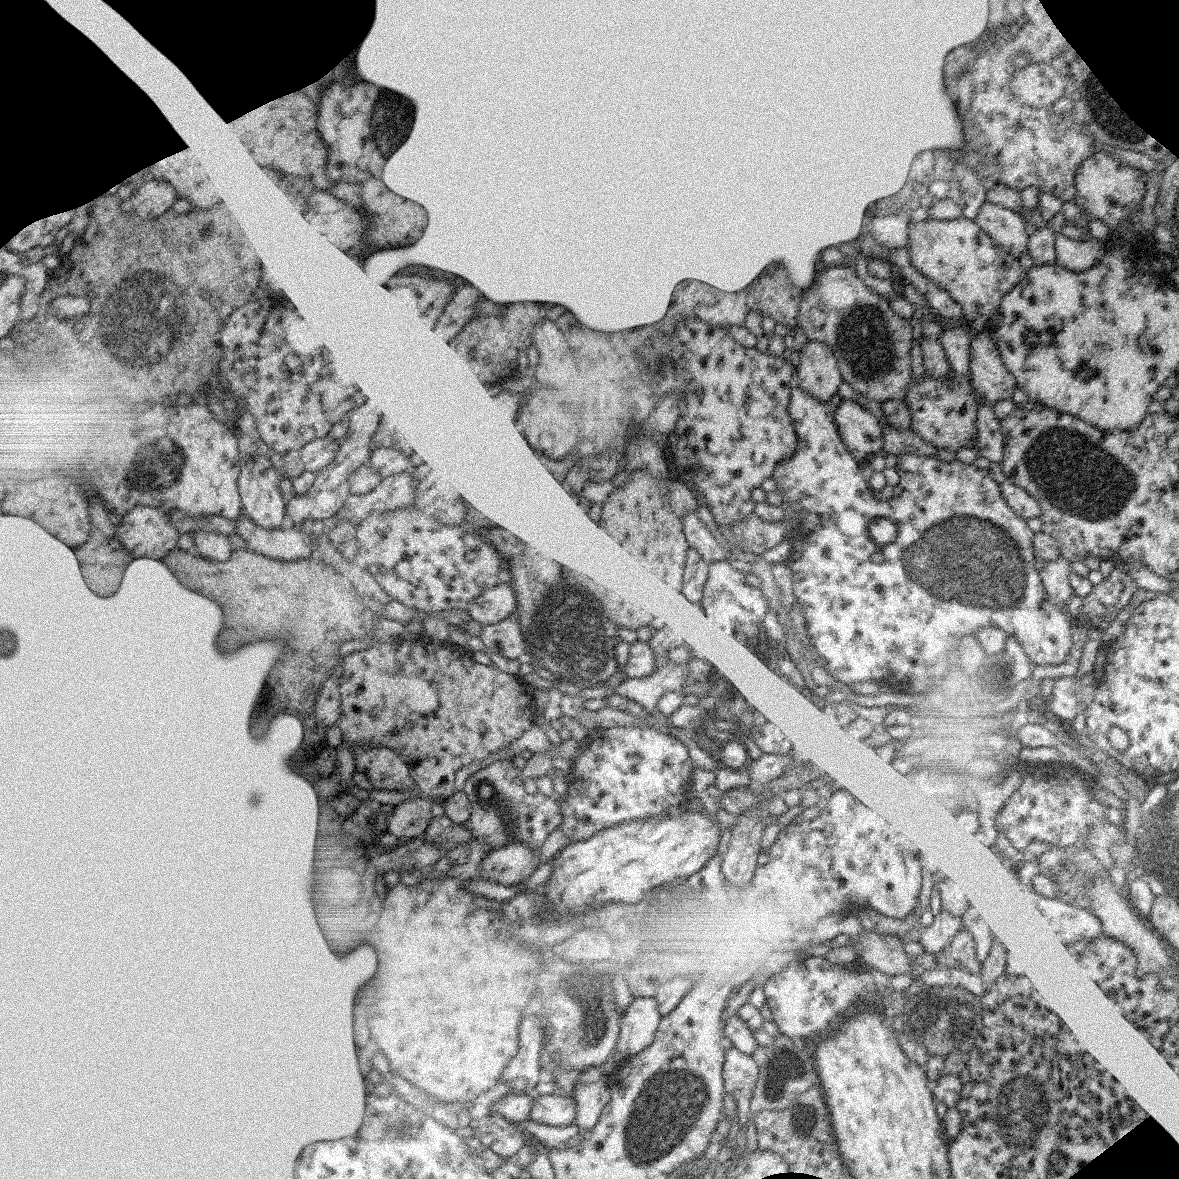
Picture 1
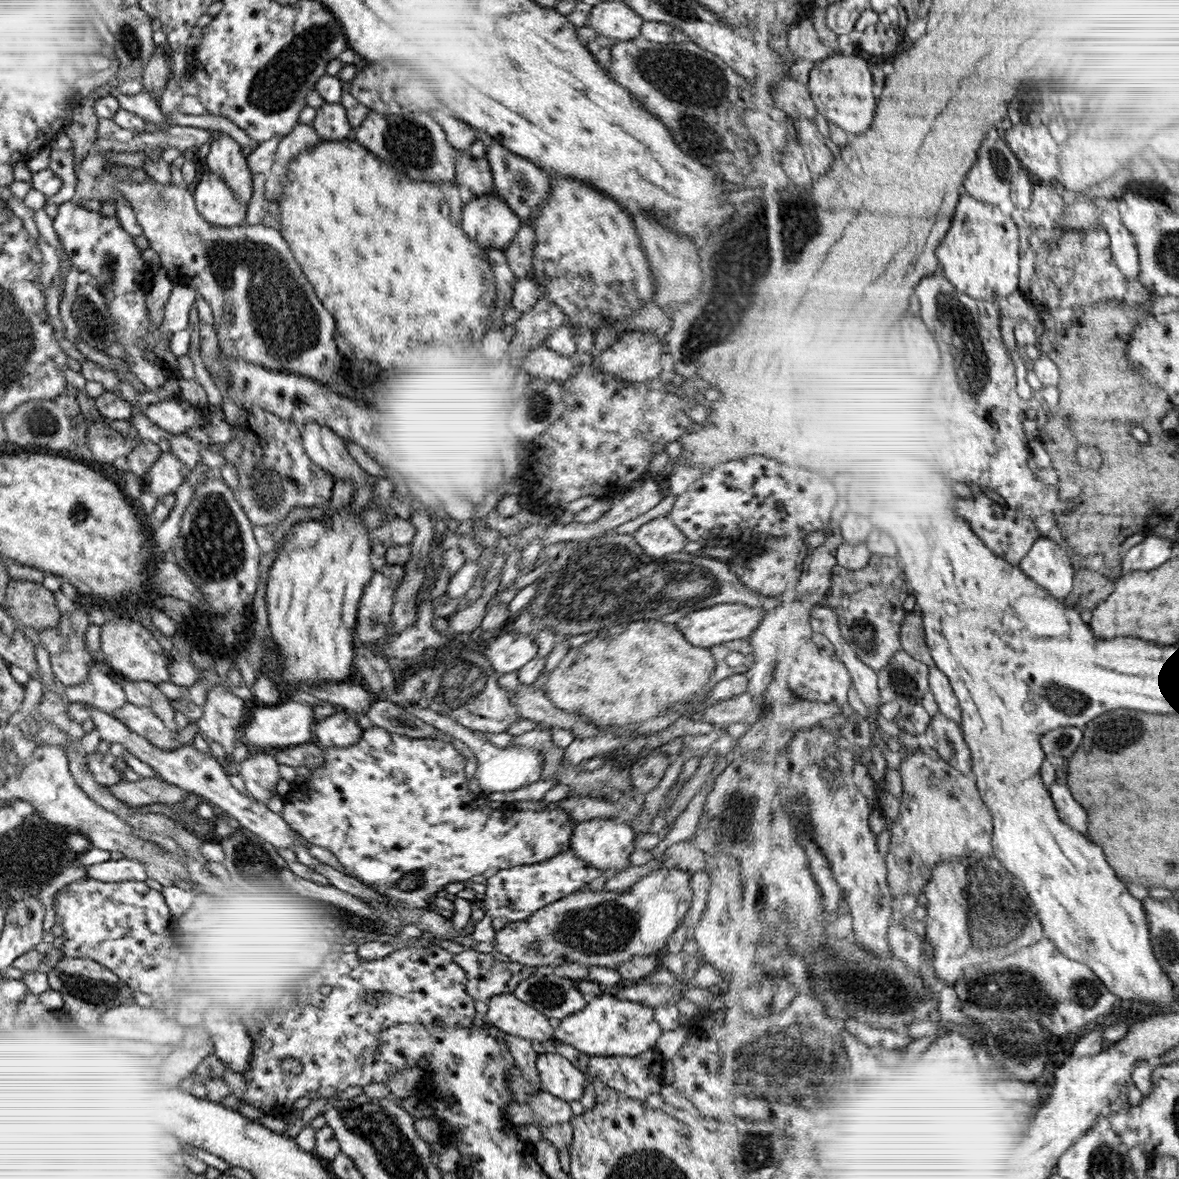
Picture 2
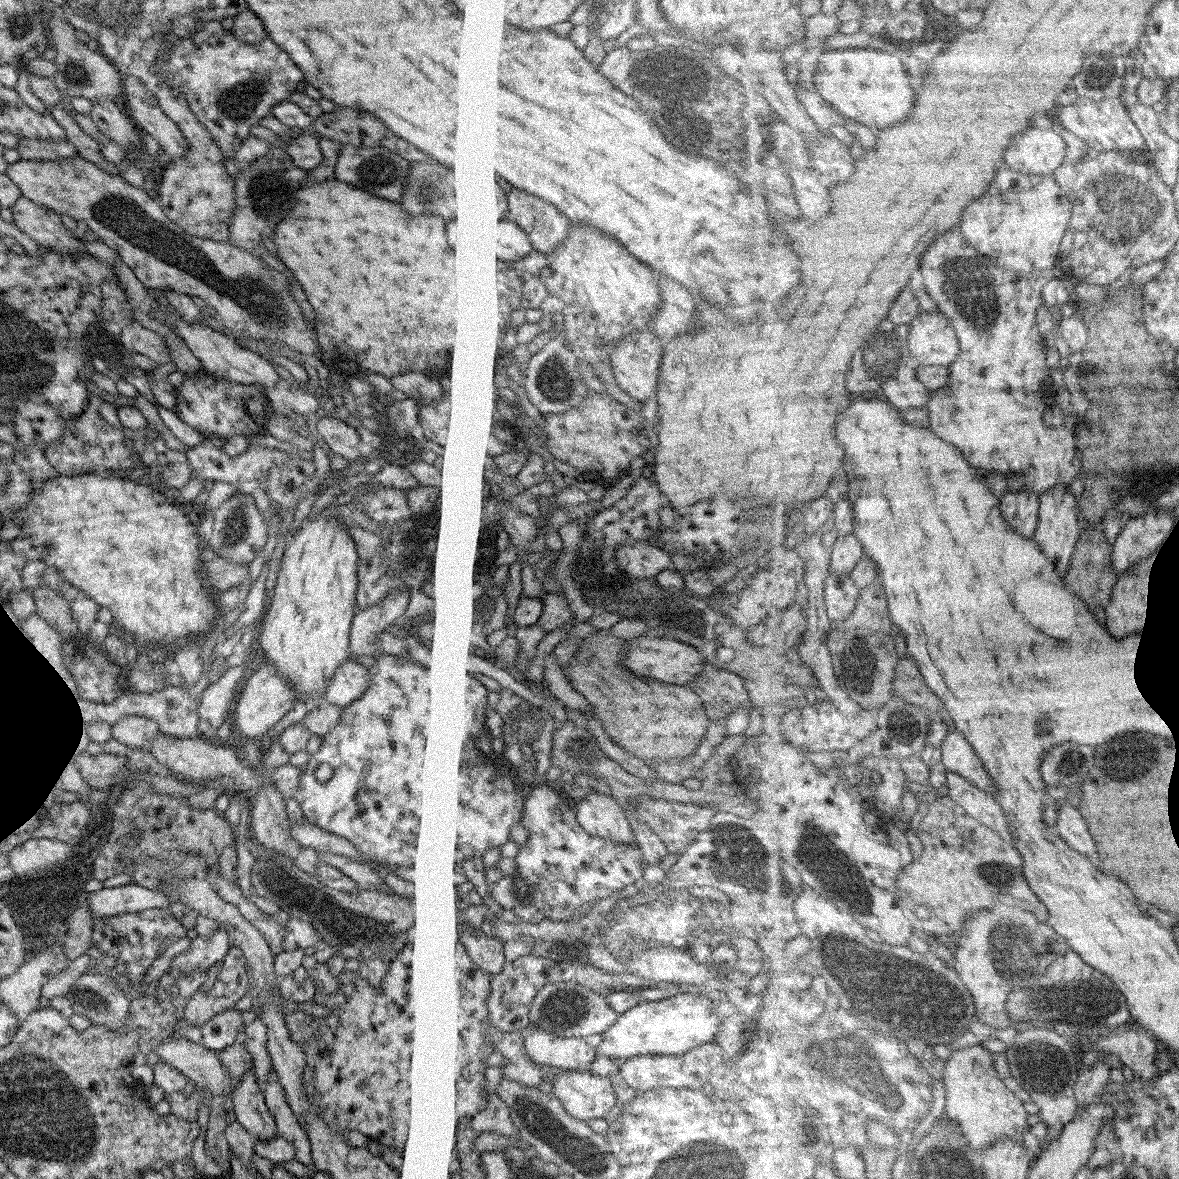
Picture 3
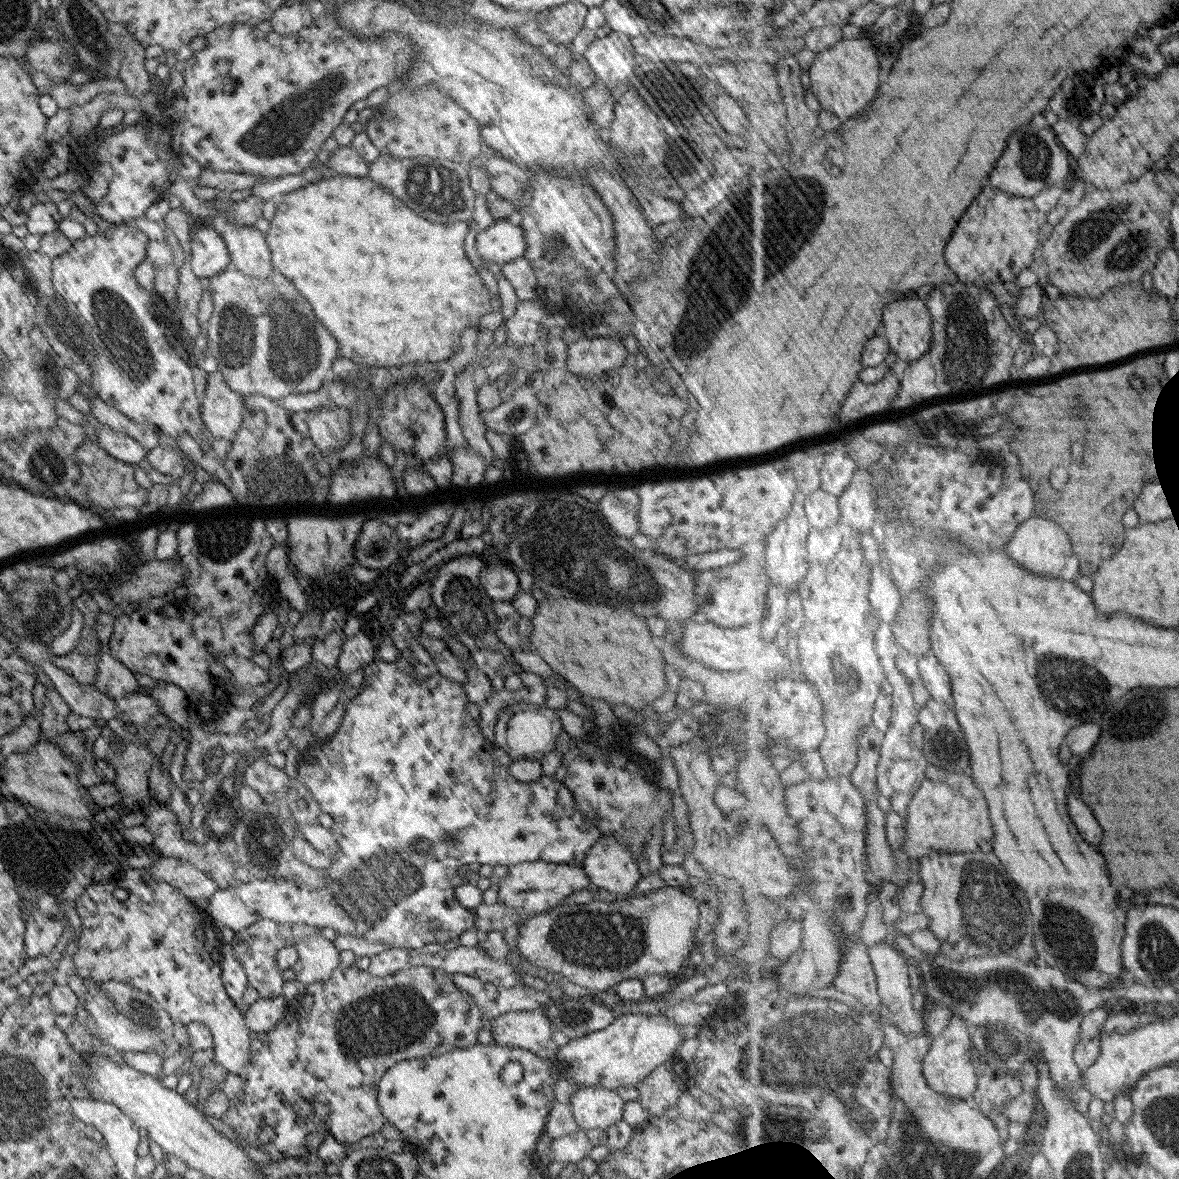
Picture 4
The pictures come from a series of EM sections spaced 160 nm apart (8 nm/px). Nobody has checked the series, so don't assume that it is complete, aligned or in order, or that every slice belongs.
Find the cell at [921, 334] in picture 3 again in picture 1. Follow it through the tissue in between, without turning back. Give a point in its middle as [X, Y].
[147, 531]

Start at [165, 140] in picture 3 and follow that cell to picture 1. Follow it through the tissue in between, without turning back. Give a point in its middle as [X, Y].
[522, 1074]

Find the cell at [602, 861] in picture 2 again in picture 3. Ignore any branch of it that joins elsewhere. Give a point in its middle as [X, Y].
[600, 816]

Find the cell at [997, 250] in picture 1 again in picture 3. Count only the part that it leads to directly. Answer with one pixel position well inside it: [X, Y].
[669, 1027]

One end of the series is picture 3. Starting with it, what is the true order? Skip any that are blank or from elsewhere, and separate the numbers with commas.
3, 2, 4, 1

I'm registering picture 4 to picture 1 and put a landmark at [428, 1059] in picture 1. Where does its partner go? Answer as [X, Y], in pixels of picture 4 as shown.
[322, 203]

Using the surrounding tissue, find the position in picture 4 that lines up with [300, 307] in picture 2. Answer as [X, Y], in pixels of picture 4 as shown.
[304, 333]

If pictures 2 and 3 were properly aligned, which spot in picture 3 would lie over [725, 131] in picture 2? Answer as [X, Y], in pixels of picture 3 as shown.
[707, 128]

